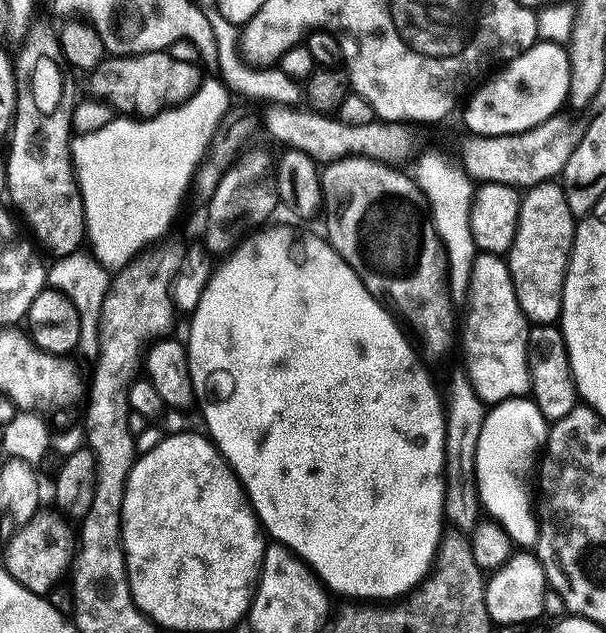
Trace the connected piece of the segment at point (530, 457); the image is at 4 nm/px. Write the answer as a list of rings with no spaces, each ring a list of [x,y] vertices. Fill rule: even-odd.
[[[514,397],[494,406],[493,419],[481,427],[479,458],[475,464],[475,477],[479,499],[484,508],[489,507],[500,525],[519,547],[534,546],[539,526],[533,512],[533,493],[527,490],[527,480],[532,480],[537,462],[547,444],[549,422],[541,415],[534,401],[527,397]]]

